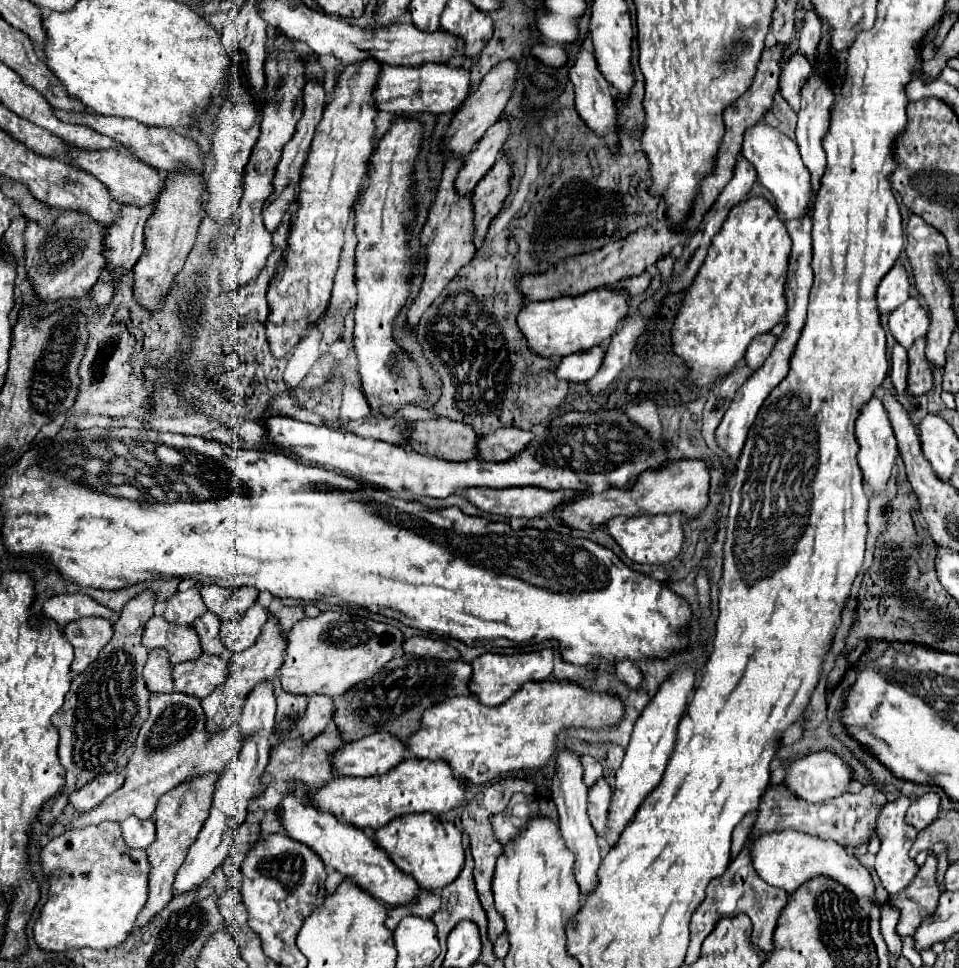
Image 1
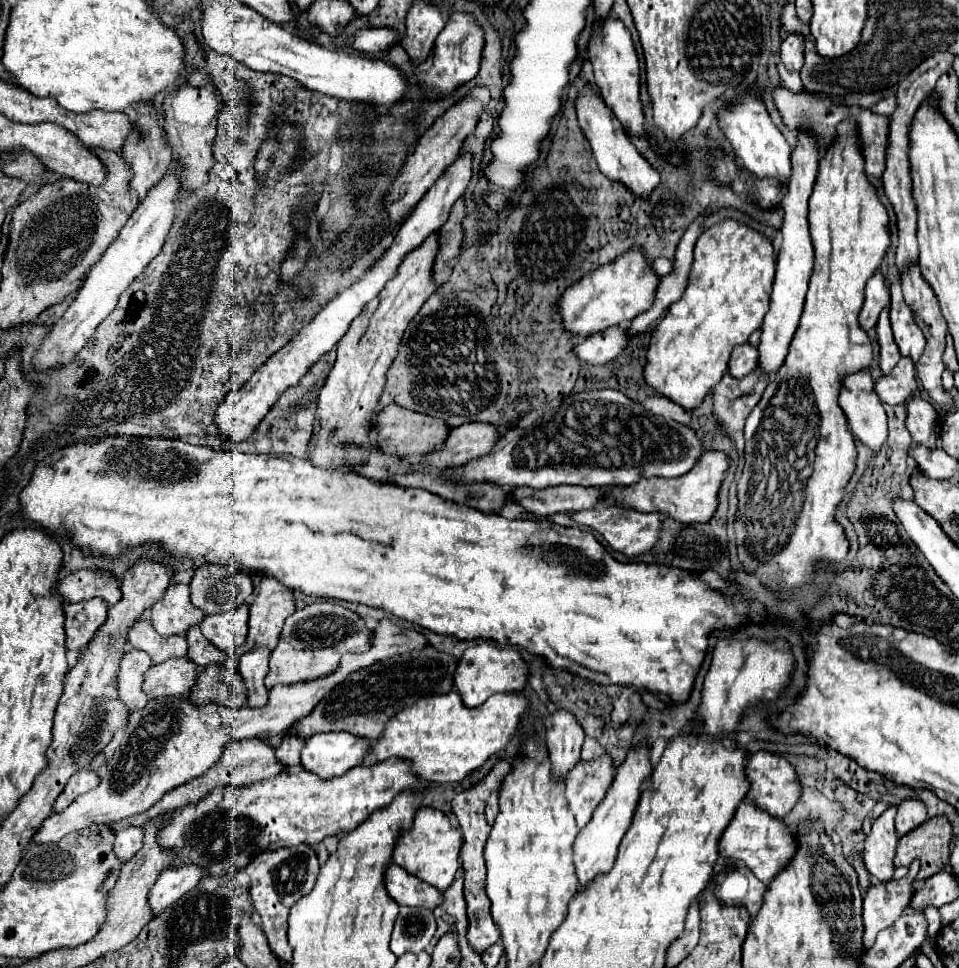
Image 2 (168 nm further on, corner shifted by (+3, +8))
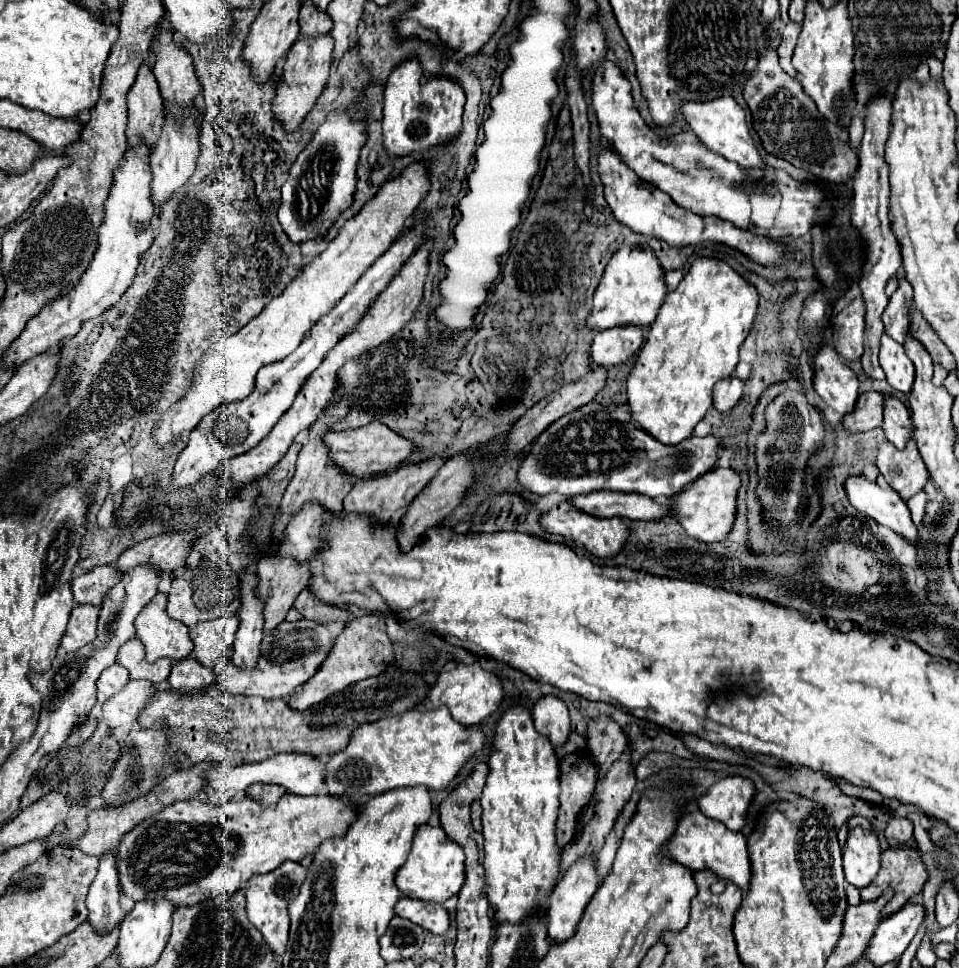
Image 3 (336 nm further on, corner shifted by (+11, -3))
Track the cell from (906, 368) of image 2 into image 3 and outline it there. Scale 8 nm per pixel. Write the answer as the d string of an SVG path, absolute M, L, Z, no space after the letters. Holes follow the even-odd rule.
M869 391L859 395L855 409L843 417L843 427L849 435L859 431L869 431L873 427L881 425L881 403L883 395L879 391Z

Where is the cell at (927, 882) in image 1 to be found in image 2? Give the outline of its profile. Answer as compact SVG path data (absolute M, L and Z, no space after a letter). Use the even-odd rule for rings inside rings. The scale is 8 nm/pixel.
M913 860L913 864L909 866L909 872L905 878L901 880L895 880L895 882L885 882L885 884L879 884L879 886L871 886L867 892L865 892L865 898L863 898L863 944L865 948L871 948L873 946L873 940L875 936L883 930L883 928L889 928L911 904L913 900L913 894L915 894L915 876L919 872L919 860Z

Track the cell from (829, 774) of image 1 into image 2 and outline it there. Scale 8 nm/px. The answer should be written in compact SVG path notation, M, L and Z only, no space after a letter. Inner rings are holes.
M761 750L749 758L747 776L751 782L751 790L747 796L753 798L757 808L761 806L761 810L767 810L771 816L779 816L779 818L787 816L803 794L797 768L791 762L787 762L783 756L775 756L775 754L765 752L765 750Z

